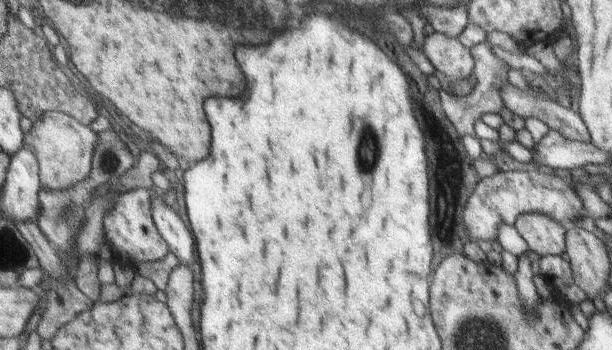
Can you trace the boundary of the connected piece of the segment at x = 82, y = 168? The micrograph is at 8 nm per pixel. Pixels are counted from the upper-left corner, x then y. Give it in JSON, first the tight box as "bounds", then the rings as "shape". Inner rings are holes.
{"bounds":[25,112,100,191],"shape":[[[49,112],[40,120],[32,121],[31,129],[25,134],[25,144],[37,156],[41,188],[44,191],[67,191],[93,171],[93,158],[100,143],[100,136],[89,125],[63,112]]]}

